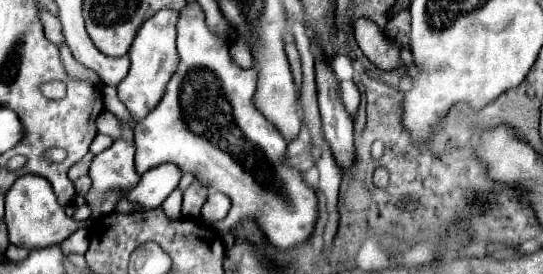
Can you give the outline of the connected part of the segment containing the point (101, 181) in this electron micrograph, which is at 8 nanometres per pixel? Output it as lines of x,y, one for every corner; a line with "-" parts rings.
117,138
113,142
111,148
103,150
101,154
97,154
91,162
91,170
89,170
89,178
91,178
91,190
87,192
87,204
91,208
91,218
99,218
105,214
111,214
117,206
117,202
129,194
131,188
135,188
141,180
141,176
135,170
135,144
123,138

